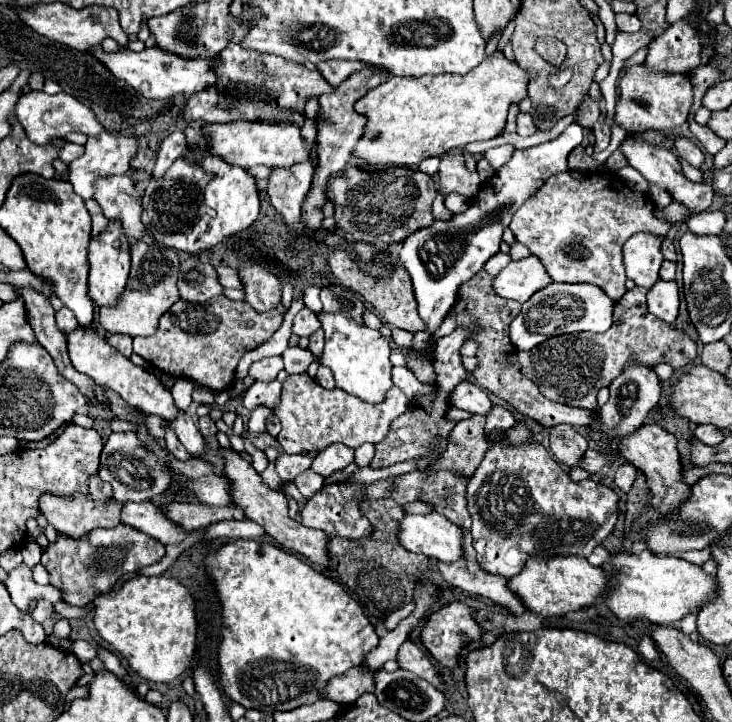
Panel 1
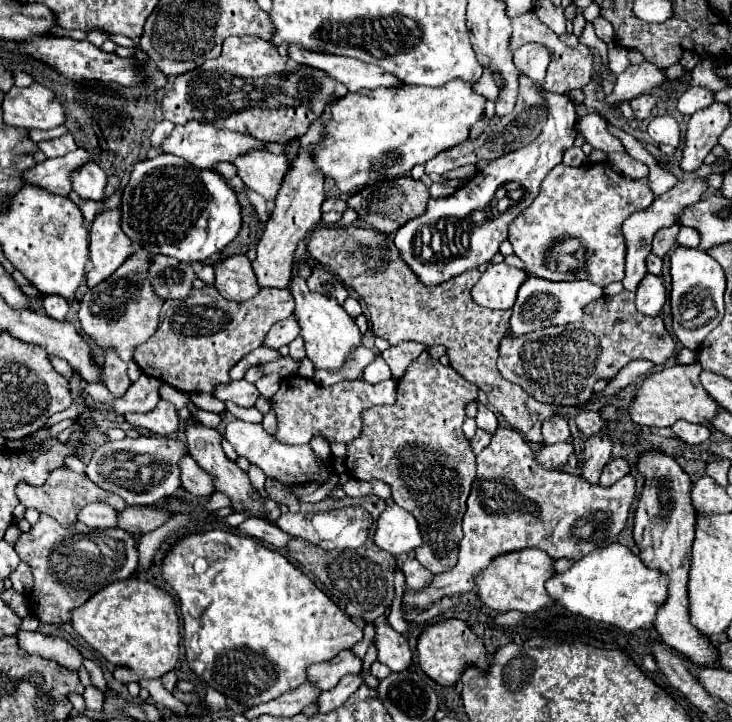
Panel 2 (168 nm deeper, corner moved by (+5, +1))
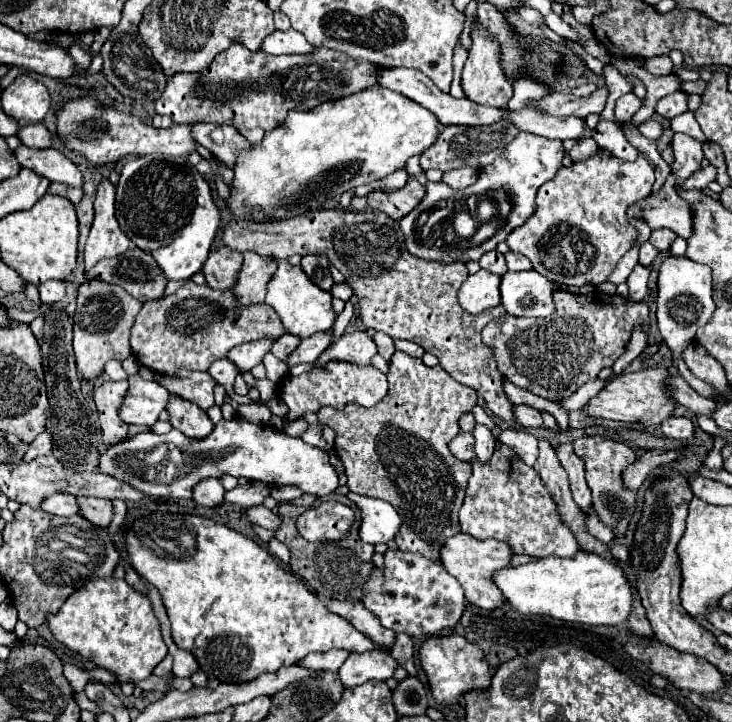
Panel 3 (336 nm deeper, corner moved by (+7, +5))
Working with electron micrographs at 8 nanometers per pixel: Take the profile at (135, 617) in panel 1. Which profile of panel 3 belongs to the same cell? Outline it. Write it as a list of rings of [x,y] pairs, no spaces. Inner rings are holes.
[[[118,577],[88,581],[66,599],[56,615],[48,617],[48,625],[60,643],[112,671],[120,683],[150,677],[152,669],[168,655],[150,599]]]

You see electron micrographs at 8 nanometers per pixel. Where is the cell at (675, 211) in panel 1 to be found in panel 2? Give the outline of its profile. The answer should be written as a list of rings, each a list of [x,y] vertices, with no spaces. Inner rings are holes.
[[[696,177],[696,179],[690,179],[690,181],[678,181],[670,191],[666,191],[664,195],[656,197],[656,201],[646,209],[646,211],[638,211],[634,215],[630,215],[624,225],[622,225],[622,231],[624,231],[624,239],[626,239],[626,245],[628,245],[628,255],[626,255],[626,277],[622,281],[624,289],[628,291],[636,291],[638,283],[642,281],[642,277],[648,273],[646,269],[646,255],[650,253],[650,243],[652,243],[652,237],[658,229],[662,227],[670,227],[674,225],[676,217],[680,215],[680,211],[684,211],[684,207],[696,203],[702,199],[702,195],[708,191],[708,183],[706,183],[706,177]]]

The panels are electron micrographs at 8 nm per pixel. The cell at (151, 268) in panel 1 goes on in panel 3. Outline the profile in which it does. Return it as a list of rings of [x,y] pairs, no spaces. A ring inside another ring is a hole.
[[[86,281],[80,285],[74,315],[74,355],[82,379],[94,381],[110,359],[124,361],[132,355],[130,329],[134,327],[134,317],[140,309],[142,303],[118,285],[106,285],[104,281]]]

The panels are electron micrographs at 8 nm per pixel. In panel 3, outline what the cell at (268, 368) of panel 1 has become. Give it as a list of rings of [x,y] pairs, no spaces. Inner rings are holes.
[[[326,331],[326,333],[316,333],[314,337],[308,337],[308,339],[302,339],[300,345],[294,349],[294,353],[288,355],[286,359],[286,365],[292,367],[292,365],[298,365],[298,363],[312,363],[320,357],[320,353],[332,343],[332,331]]]

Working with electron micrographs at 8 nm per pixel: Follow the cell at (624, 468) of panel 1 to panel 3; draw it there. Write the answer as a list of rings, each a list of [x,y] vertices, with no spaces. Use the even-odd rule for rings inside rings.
[[[596,435],[596,437],[578,437],[574,441],[574,451],[586,461],[586,481],[592,491],[592,503],[598,509],[600,519],[616,531],[616,537],[622,537],[626,533],[626,527],[632,519],[634,513],[634,503],[636,503],[636,491],[628,491],[622,487],[620,473],[626,465],[634,463],[636,453],[632,447],[618,439],[610,439],[606,435]]]

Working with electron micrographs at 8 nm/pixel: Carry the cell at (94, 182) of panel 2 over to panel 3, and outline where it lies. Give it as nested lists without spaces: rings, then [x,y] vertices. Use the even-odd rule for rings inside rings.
[[[22,145],[14,153],[22,167],[36,171],[38,175],[48,177],[50,181],[58,181],[78,189],[82,189],[84,185],[84,175],[80,167],[72,163],[66,155],[62,155],[58,149],[30,149]]]

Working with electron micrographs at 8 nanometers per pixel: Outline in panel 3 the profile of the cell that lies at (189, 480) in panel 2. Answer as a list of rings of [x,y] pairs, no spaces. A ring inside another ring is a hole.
[[[206,477],[194,485],[192,499],[204,507],[216,507],[224,501],[224,487],[218,477]]]

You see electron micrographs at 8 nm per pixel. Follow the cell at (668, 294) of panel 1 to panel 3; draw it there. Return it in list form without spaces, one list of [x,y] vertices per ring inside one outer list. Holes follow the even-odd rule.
[[[636,265],[634,271],[628,277],[628,287],[630,287],[630,299],[632,301],[644,301],[648,295],[648,277],[650,269]]]

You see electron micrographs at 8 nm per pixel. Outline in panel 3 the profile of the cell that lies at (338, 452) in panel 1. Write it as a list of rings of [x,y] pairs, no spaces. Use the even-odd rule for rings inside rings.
[[[300,419],[300,421],[294,421],[294,423],[286,423],[282,431],[286,431],[288,435],[294,435],[294,437],[300,437],[302,433],[306,433],[306,429],[308,429],[308,423],[304,419]]]

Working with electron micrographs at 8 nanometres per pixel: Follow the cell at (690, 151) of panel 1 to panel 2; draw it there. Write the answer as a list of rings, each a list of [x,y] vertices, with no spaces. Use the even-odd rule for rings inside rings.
[[[660,115],[660,117],[650,119],[648,135],[652,137],[656,145],[662,145],[662,143],[672,145],[672,147],[680,145],[680,129],[678,129],[676,119],[670,115]]]

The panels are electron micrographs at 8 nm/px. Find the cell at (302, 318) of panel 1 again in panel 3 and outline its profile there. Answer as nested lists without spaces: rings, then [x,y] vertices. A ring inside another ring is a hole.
[[[270,337],[250,341],[250,343],[234,347],[228,353],[228,359],[238,365],[240,373],[244,373],[244,371],[250,371],[254,365],[258,365],[262,361],[262,357],[272,349],[272,345],[274,345],[274,339],[270,339]]]

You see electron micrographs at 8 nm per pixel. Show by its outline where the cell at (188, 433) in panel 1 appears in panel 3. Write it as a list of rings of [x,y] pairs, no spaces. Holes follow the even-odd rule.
[[[130,375],[128,383],[130,389],[124,397],[120,417],[126,423],[152,427],[158,421],[158,415],[166,409],[170,393],[156,381],[144,381],[140,375]]]

